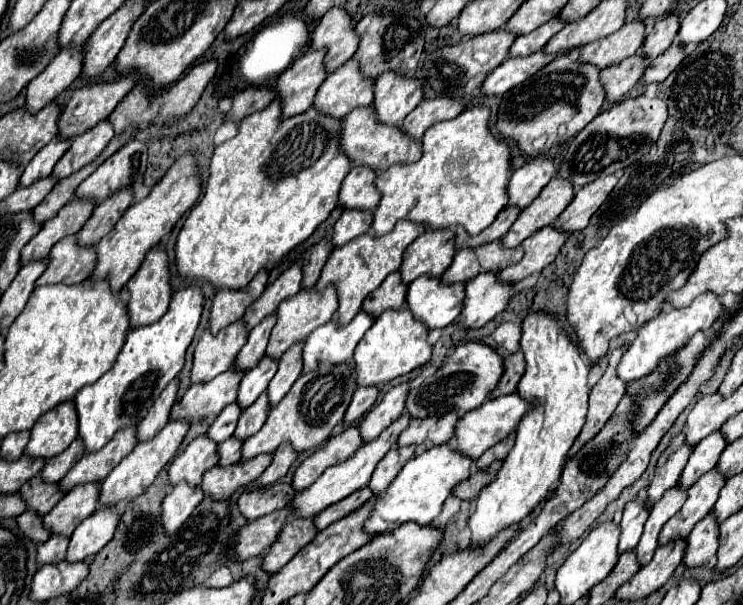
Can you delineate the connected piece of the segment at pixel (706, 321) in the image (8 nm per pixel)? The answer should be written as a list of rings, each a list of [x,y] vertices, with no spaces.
[[[701,294],[691,306],[687,308],[667,308],[661,310],[655,318],[651,318],[639,332],[637,338],[633,340],[633,344],[629,344],[629,348],[625,350],[619,366],[617,366],[617,376],[623,382],[633,382],[641,376],[647,376],[647,372],[651,372],[655,368],[655,364],[659,364],[659,360],[663,356],[669,356],[671,352],[677,352],[681,346],[687,344],[687,340],[703,328],[711,328],[711,324],[719,318],[719,312],[723,310],[723,304],[719,298],[715,298],[715,294]]]

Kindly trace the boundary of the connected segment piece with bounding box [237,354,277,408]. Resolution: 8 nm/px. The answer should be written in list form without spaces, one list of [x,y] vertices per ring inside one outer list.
[[[267,354],[259,360],[255,368],[245,372],[239,386],[239,396],[237,396],[237,402],[241,404],[241,408],[249,408],[259,398],[259,394],[267,390],[269,380],[275,376],[275,372],[277,372],[277,360]]]

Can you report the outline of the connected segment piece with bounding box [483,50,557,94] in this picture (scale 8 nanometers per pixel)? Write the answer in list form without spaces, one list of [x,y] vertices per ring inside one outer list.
[[[543,50],[531,54],[531,56],[515,56],[507,58],[503,64],[499,64],[483,82],[483,94],[505,94],[507,90],[519,86],[529,76],[539,72],[545,64],[555,60],[555,56],[547,56]]]

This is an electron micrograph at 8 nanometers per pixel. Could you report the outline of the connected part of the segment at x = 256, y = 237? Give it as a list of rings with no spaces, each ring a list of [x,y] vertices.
[[[279,100],[243,118],[239,134],[215,148],[205,196],[193,206],[179,232],[175,246],[179,272],[187,280],[203,278],[217,288],[239,290],[245,288],[261,268],[271,270],[289,250],[307,240],[337,206],[341,182],[351,170],[351,160],[339,146],[341,126],[343,118],[335,120],[325,112],[319,116],[319,110],[313,106],[303,114],[281,120]]]

